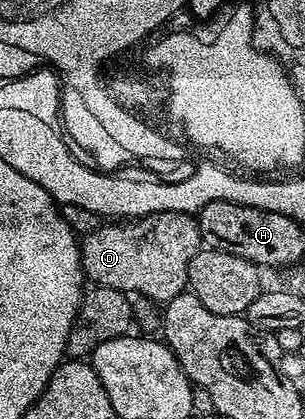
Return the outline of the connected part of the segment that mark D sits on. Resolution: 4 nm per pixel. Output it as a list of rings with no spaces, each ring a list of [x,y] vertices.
[[[165,210],[133,220],[110,220],[80,238],[82,272],[94,286],[135,290],[154,302],[171,302],[188,286],[188,264],[202,246],[194,214]]]

